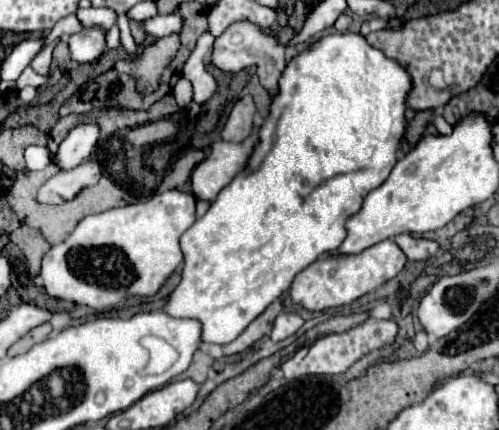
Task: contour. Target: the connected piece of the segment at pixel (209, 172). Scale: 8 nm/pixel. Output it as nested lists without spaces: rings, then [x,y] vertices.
[[[257,127],[243,143],[213,143],[211,155],[201,161],[191,175],[191,189],[197,199],[213,201],[217,193],[247,165],[253,145],[257,143]]]

